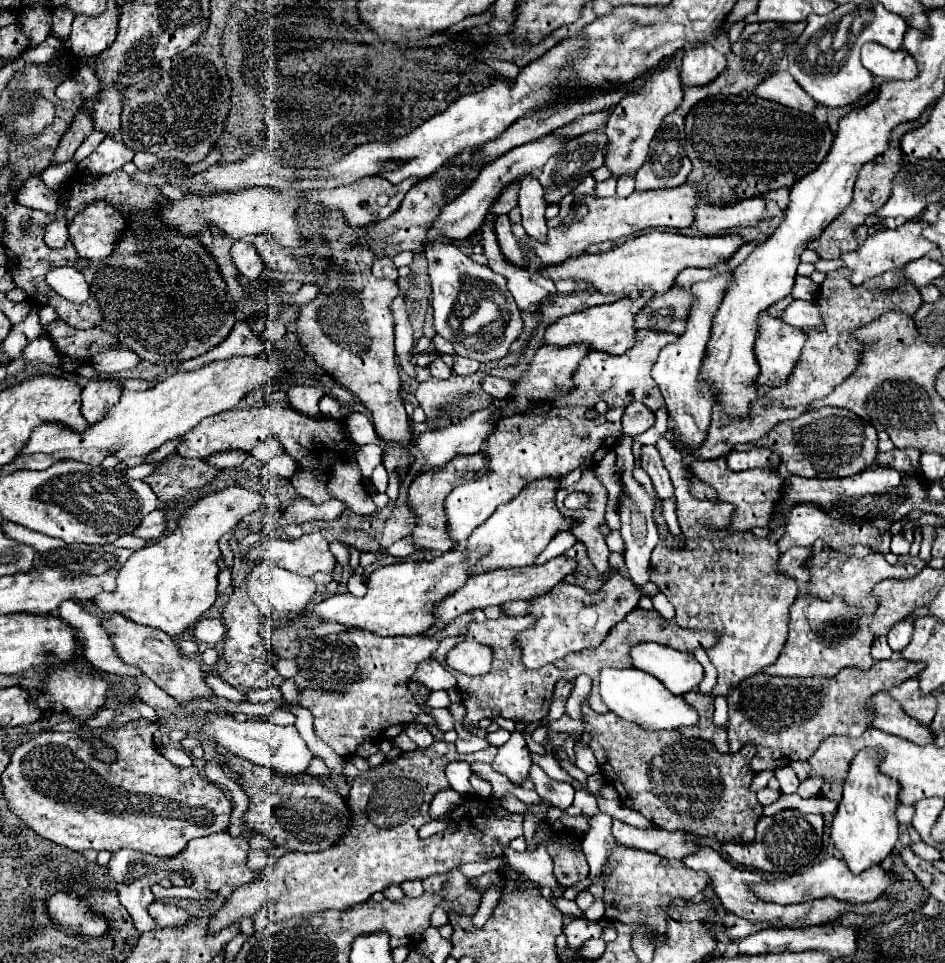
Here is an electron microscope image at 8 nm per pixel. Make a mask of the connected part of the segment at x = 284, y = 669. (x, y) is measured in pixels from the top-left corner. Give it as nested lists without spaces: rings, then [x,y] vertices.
[[[280,659],[278,661],[278,673],[284,677],[284,679],[290,679],[290,677],[296,677],[296,671],[298,671],[298,663],[292,659],[292,661],[286,661],[286,659]]]

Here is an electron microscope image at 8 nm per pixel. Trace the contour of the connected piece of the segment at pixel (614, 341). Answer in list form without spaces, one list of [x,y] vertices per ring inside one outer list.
[[[638,297],[638,299],[620,299],[614,301],[610,305],[596,305],[578,313],[572,313],[568,317],[558,319],[556,323],[552,323],[546,329],[546,343],[548,345],[558,345],[558,347],[566,347],[572,343],[582,343],[588,341],[592,345],[592,349],[596,351],[606,351],[612,355],[620,355],[624,351],[628,351],[634,343],[636,343],[636,327],[634,327],[634,319],[638,315],[638,311],[648,303],[648,297]]]

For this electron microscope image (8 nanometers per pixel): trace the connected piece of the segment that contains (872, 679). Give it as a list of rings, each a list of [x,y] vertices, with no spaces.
[[[906,659],[876,661],[868,671],[846,667],[832,679],[818,677],[816,687],[812,685],[812,689],[816,689],[816,695],[808,697],[794,697],[796,679],[756,673],[744,679],[740,687],[732,687],[732,691],[728,691],[726,695],[730,713],[730,753],[738,753],[742,745],[754,743],[758,751],[752,759],[752,771],[758,773],[782,767],[788,761],[808,759],[818,749],[818,745],[830,735],[860,737],[872,725],[872,695],[876,695],[878,691],[890,691],[906,679],[916,677],[922,669],[924,663],[914,663]]]

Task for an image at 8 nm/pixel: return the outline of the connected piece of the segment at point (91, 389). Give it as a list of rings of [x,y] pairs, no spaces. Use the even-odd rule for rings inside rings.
[[[112,379],[86,383],[82,389],[82,407],[80,407],[84,419],[90,425],[104,419],[104,415],[108,413],[108,407],[114,407],[120,401],[120,391],[122,391],[122,385]]]

